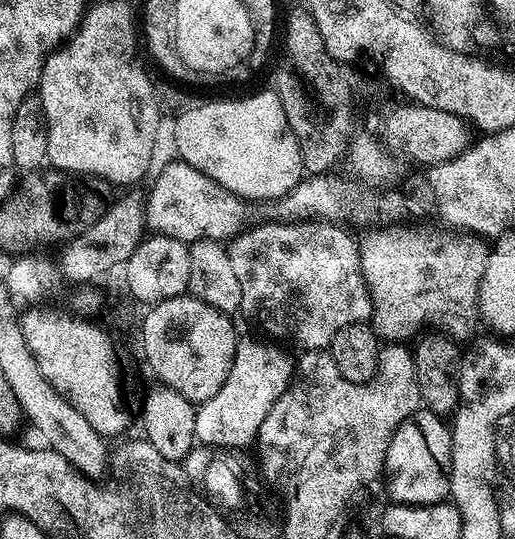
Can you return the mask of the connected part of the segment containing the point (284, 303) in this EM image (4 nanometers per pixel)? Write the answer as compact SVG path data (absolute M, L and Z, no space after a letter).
M311 221L308 223L293 223L295 225L277 225L275 227L263 227L253 231L253 229L241 233L230 242L227 254L232 263L233 271L237 274L237 280L241 282L241 313L247 316L249 320L256 321L271 339L278 339L280 342L292 341L295 345L300 345L303 351L323 351L331 344L331 340L339 331L351 324L361 324L370 322L371 314L371 292L367 290L367 283L363 278L363 268L361 267L360 242L354 241L349 234L333 223L318 223Z

